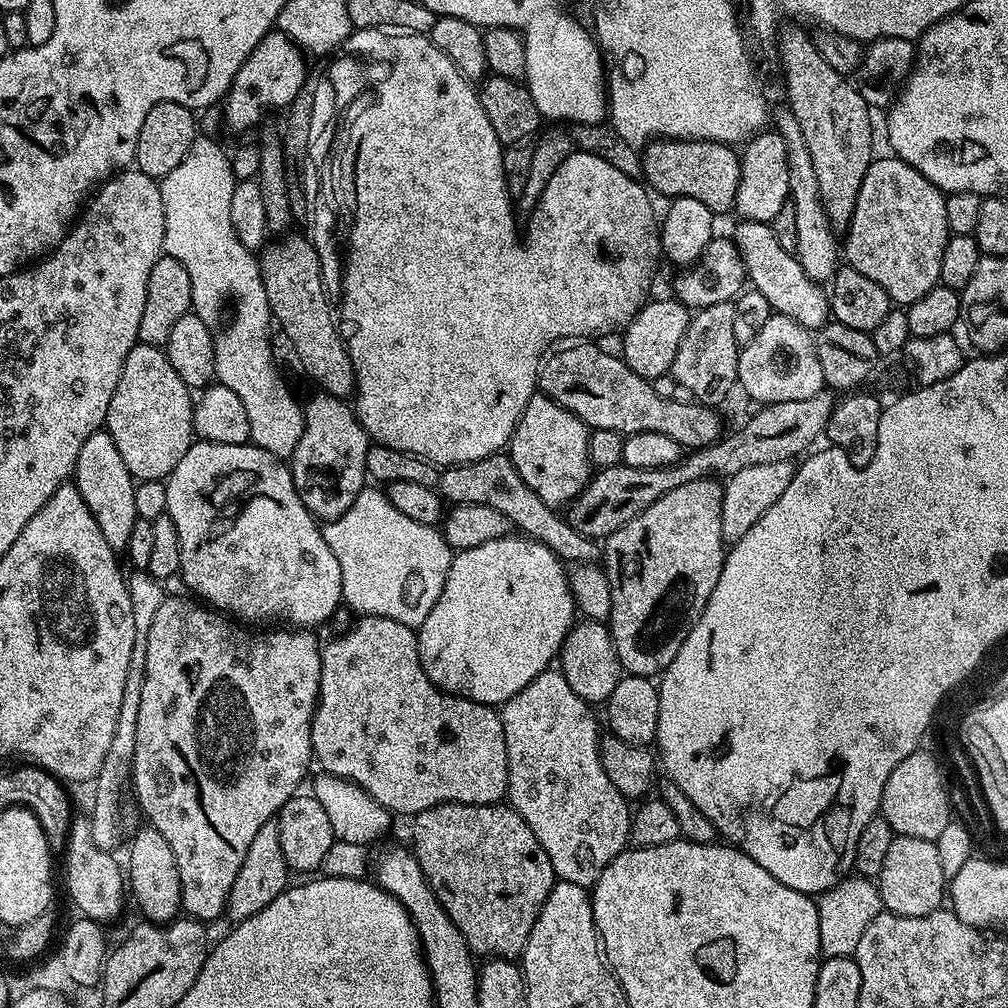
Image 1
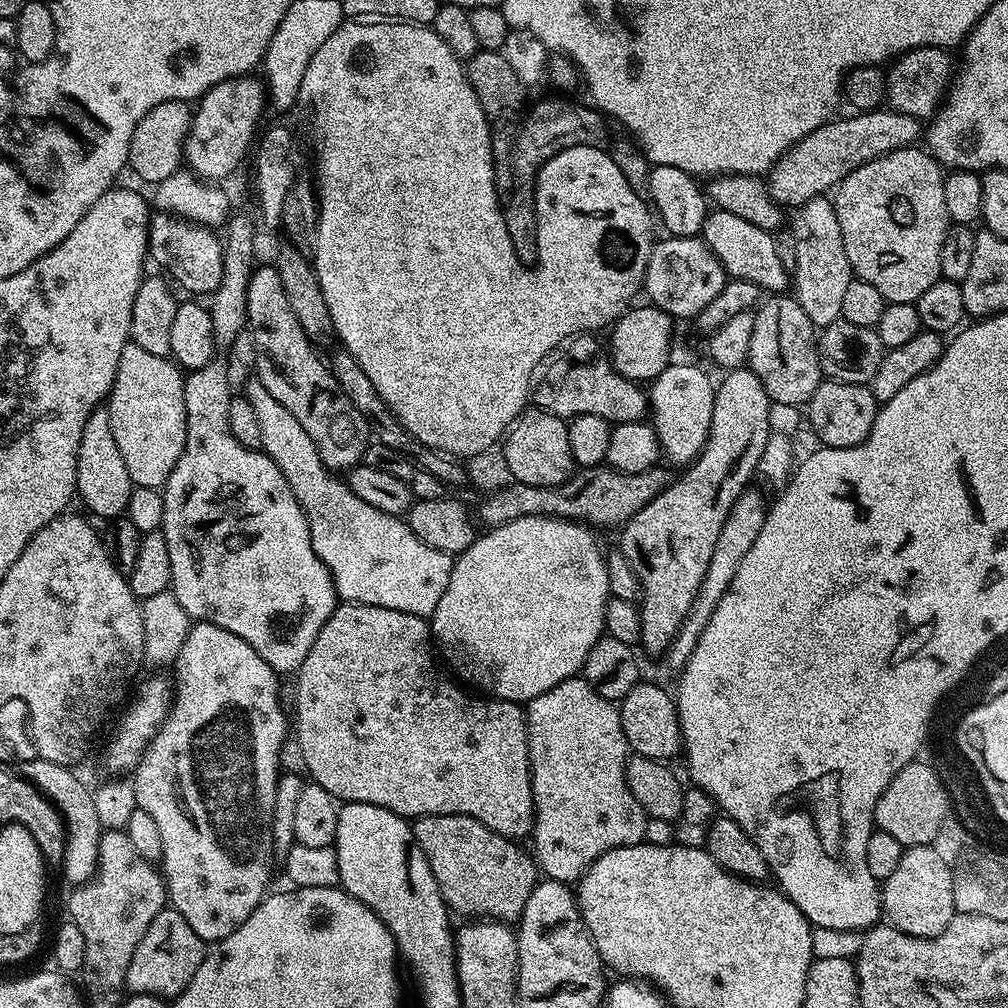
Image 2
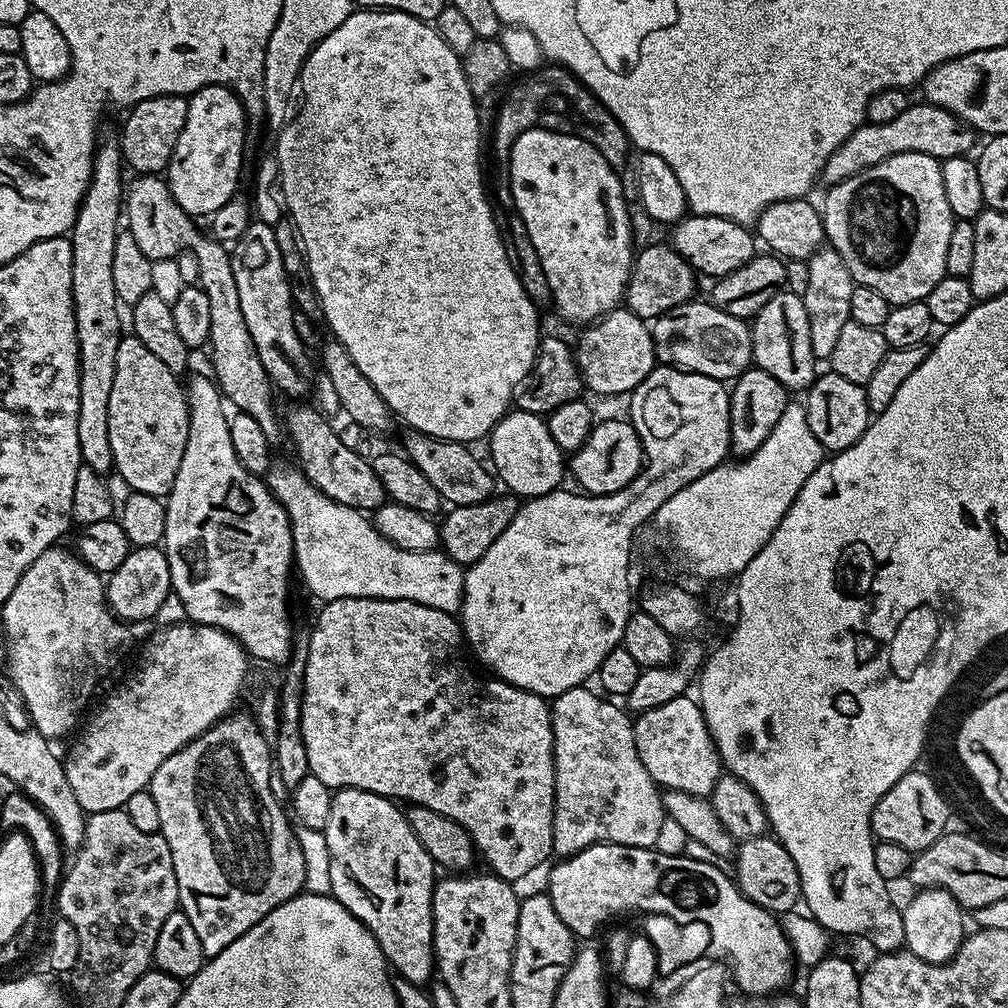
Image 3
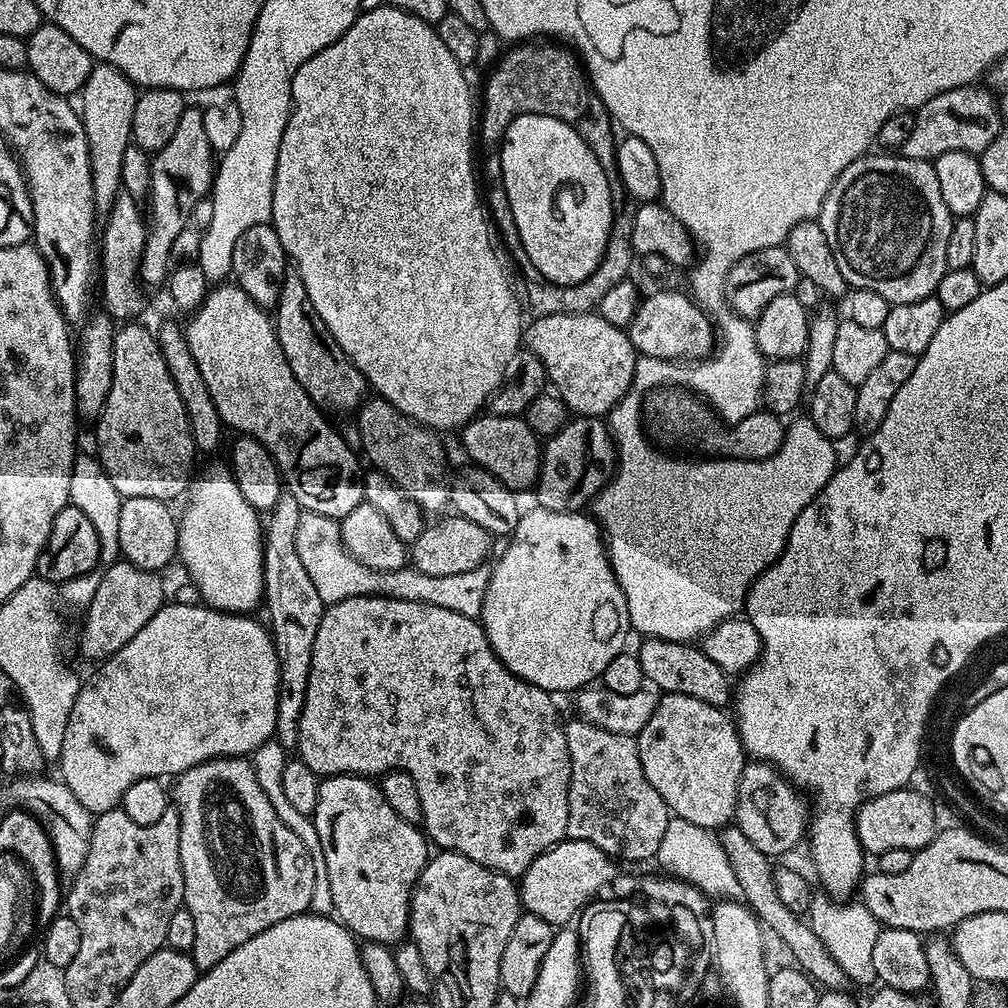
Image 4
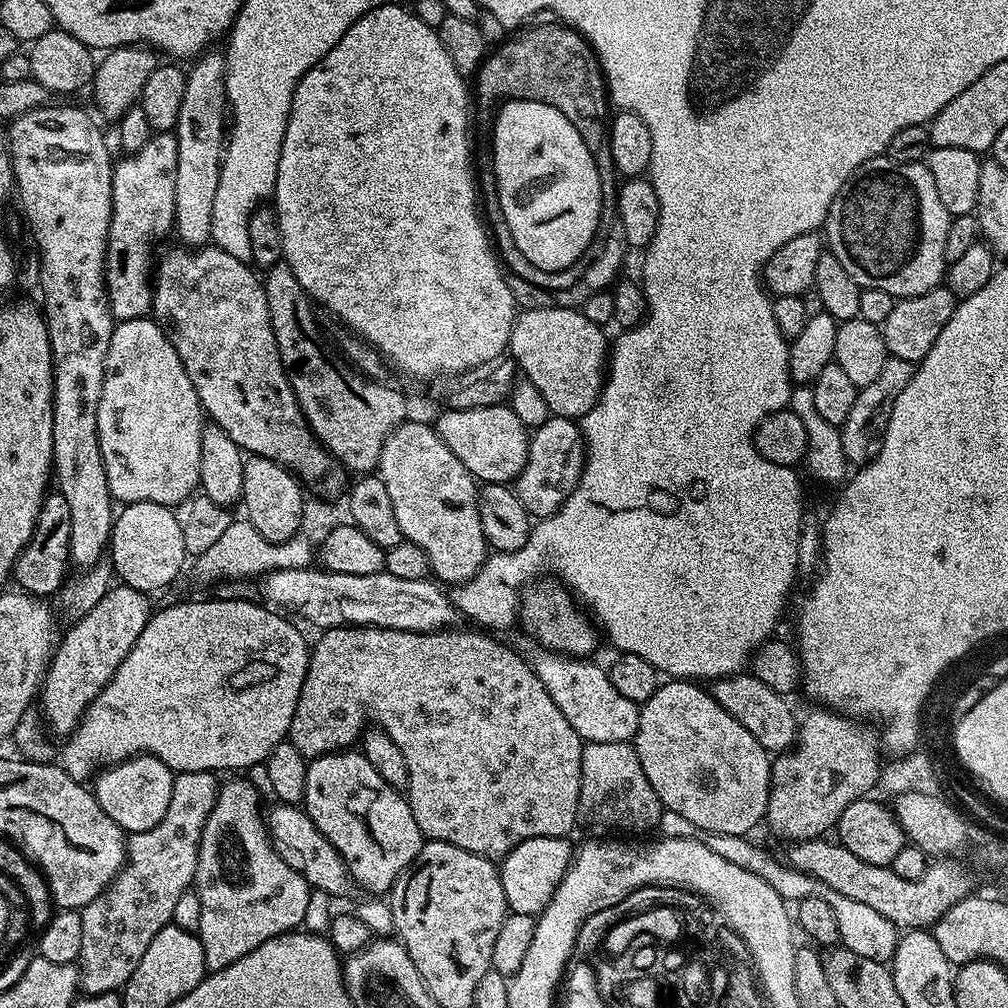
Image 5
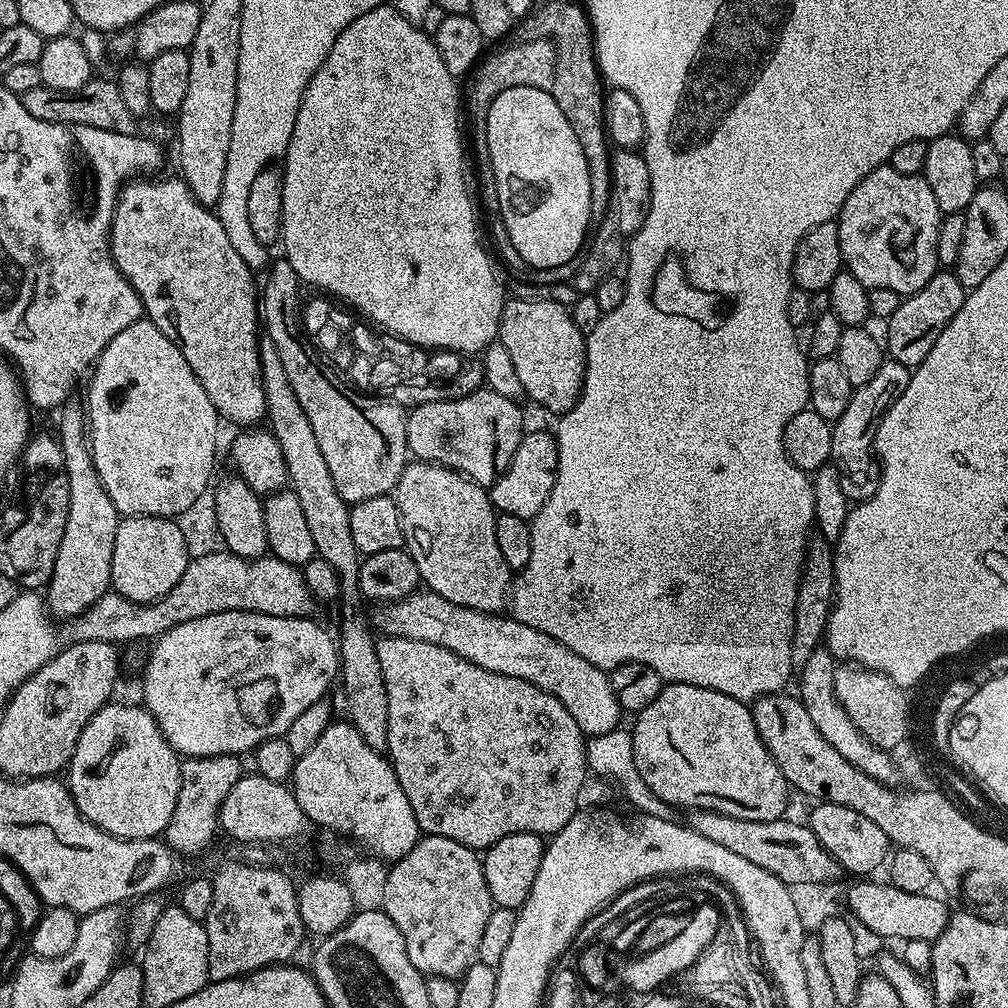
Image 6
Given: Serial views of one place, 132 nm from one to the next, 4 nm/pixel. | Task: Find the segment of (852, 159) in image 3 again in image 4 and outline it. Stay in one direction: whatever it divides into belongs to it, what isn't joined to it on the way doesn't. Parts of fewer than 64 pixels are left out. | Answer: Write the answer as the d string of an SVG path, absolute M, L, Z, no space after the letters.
M969 86L946 90L921 108L915 109L916 121L910 138L906 138L902 154L915 160L936 160L942 154L950 154L950 150L963 152L984 152L994 138L998 138L1002 127L1000 106L996 97L984 86Z

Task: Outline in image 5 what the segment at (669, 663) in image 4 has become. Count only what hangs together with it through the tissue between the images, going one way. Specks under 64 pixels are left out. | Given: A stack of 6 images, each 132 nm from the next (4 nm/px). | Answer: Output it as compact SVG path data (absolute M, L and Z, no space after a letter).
M737 674L734 676L724 676L721 680L711 681L710 691L712 696L758 742L769 754L779 754L788 751L798 739L798 716L792 713L792 708L787 704L785 697L776 692L766 682L762 682L757 676L751 674Z

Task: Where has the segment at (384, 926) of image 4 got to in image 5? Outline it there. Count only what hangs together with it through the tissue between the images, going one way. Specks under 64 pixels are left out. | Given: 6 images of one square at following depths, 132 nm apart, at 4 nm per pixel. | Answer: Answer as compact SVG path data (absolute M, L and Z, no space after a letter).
M345 750L315 757L308 765L302 807L314 822L314 826L318 826L321 834L335 846L340 857L348 864L348 873L352 875L353 885L357 889L365 888L365 893L391 893L402 873L420 852L422 837L412 813L412 804L388 784L386 778L382 778L382 774L374 770L374 766L370 766L363 751Z

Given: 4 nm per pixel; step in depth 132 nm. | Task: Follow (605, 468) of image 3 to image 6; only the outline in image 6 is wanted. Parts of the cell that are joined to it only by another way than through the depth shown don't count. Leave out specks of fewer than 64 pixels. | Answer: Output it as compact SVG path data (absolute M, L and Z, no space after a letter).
M525 431L524 437L518 442L518 450L514 450L514 458L510 458L510 466L506 466L503 474L490 485L492 507L497 513L514 514L531 522L538 510L542 510L546 498L550 498L557 470L558 446L555 435L551 431Z

